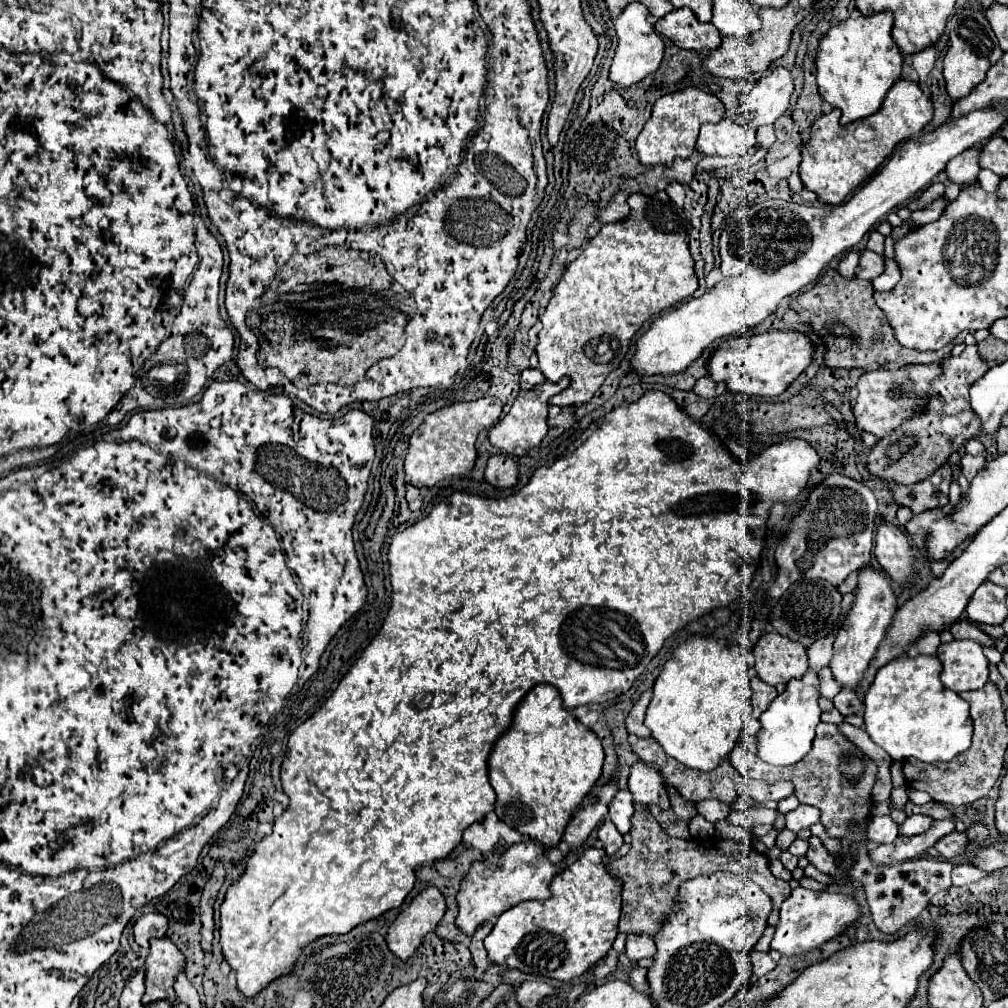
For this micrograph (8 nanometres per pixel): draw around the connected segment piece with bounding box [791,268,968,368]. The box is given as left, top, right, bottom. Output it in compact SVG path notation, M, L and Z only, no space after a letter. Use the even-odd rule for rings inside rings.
M829 268L819 276L817 284L791 300L791 310L797 312L803 324L809 324L811 330L823 338L825 342L825 366L829 368L871 368L875 364L929 364L941 362L945 356L950 356L953 346L964 342L968 331L961 332L953 342L939 350L917 352L907 350L893 336L893 328L889 328L889 320L881 308L877 308L873 300L873 286L869 280L859 278L843 278L837 270Z

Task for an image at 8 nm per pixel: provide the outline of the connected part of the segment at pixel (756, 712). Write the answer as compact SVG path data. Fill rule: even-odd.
M757 676L751 678L751 688L753 688L753 718L759 718L771 704L771 700L777 696L777 690Z

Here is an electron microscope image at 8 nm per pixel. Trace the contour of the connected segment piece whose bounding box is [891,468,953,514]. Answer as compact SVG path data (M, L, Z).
M937 468L927 480L913 486L893 486L893 498L899 506L909 508L913 514L943 508L949 504L949 484L951 484L951 468Z

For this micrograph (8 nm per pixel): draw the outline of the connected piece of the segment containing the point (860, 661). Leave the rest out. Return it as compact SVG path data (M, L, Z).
M865 566L859 570L857 576L857 586L855 586L855 600L851 604L851 610L847 614L845 624L839 628L835 642L833 642L833 660L831 660L831 670L835 674L835 680L841 686L849 686L857 690L861 676L865 674L869 660L875 656L879 642L883 640L893 614L897 610L897 600L891 590L889 580L879 574L873 566Z

